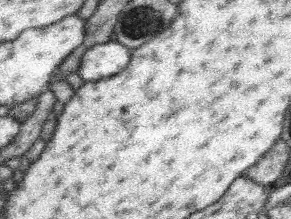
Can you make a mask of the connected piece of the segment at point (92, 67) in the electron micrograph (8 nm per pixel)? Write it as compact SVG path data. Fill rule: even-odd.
M109 41L88 47L77 72L85 81L97 81L120 73L129 61L129 49L120 42Z

